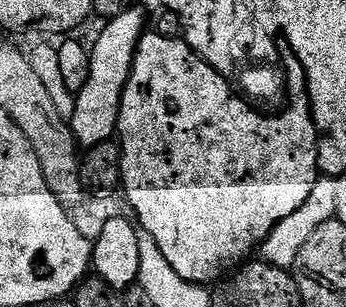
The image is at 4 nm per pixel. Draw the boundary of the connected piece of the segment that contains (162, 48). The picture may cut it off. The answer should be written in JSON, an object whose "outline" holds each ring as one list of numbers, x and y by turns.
{"outline":[[155,33,143,34,141,42,138,43,138,53,134,58,130,80,122,94,122,108,116,132,117,142,122,148,122,187,124,192,126,191,126,199,130,202,131,209,138,214,137,222,141,230,151,235,164,257,168,257,168,265,172,265,172,269,176,269,176,273,180,273,184,281,199,285,217,284,225,280,239,264,249,260,253,256,250,254,253,251,255,254,256,249,261,248,262,242,272,233,272,229,276,229,276,225,282,223,284,217,292,217,292,213,296,213,296,209,300,209,300,205,308,201,320,178,320,132,314,123,310,98,299,96,302,91,302,71,298,71,298,63,290,59,294,91,298,95,289,100,287,107,290,108,283,115,261,115,260,112,253,111,240,96,230,92,231,84,222,76,221,70,217,66,209,66,214,65,201,59,182,39,169,39]]}

